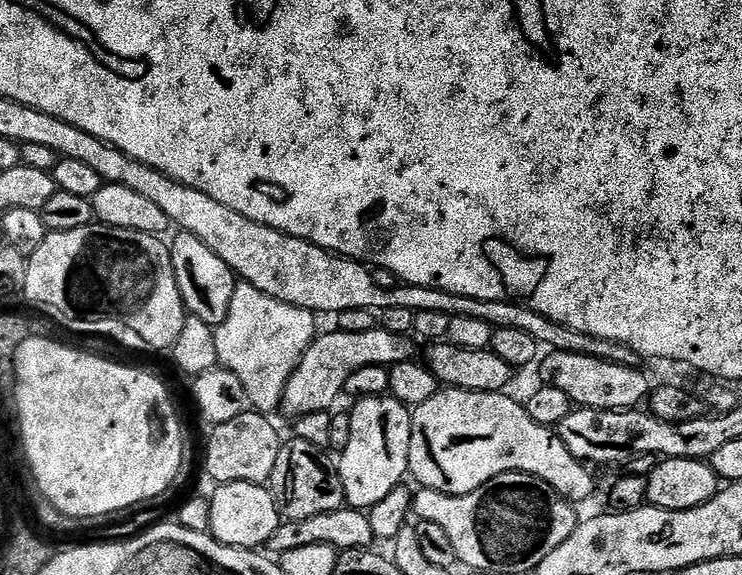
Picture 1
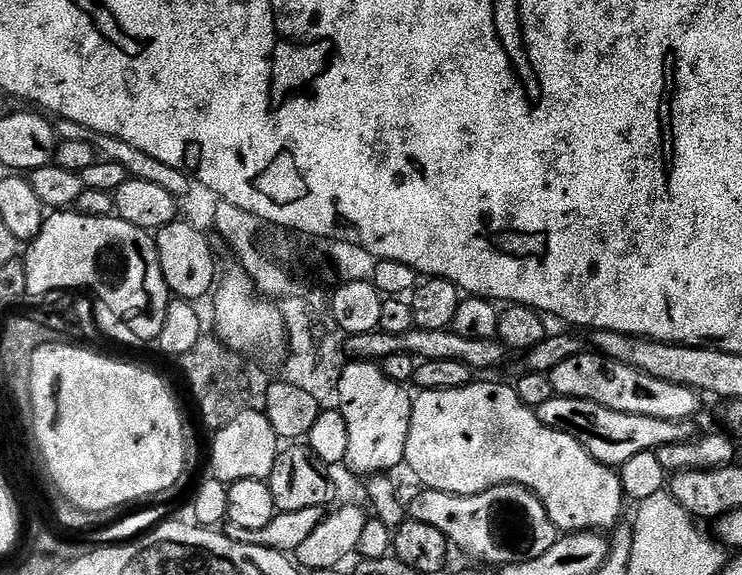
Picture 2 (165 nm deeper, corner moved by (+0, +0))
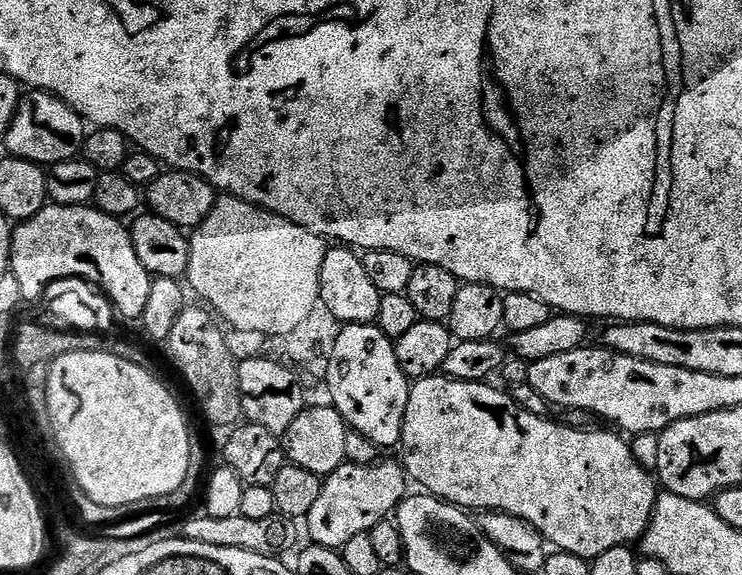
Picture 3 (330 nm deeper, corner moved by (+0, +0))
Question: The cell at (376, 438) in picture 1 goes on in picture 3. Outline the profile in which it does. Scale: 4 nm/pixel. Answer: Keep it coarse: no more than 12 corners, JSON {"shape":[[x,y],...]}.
{"shape":[[345,324],[331,406],[381,450],[400,444],[410,381],[375,324]]}

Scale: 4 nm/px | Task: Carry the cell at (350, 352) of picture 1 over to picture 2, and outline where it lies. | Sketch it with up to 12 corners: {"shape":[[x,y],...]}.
{"shape":[[449,329],[379,330],[347,337],[356,358],[382,362],[407,352],[420,360],[466,362],[496,368],[499,339],[462,338]]}

